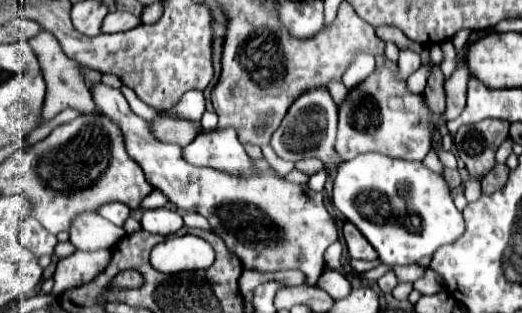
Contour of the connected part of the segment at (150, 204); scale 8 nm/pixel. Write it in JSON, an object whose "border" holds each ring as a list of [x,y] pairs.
{"border":[[[154,190],[150,196],[146,196],[146,200],[142,202],[142,208],[144,208],[144,210],[148,210],[148,208],[162,208],[162,206],[166,206],[166,204],[168,204],[166,196],[164,196],[160,190]]]}

